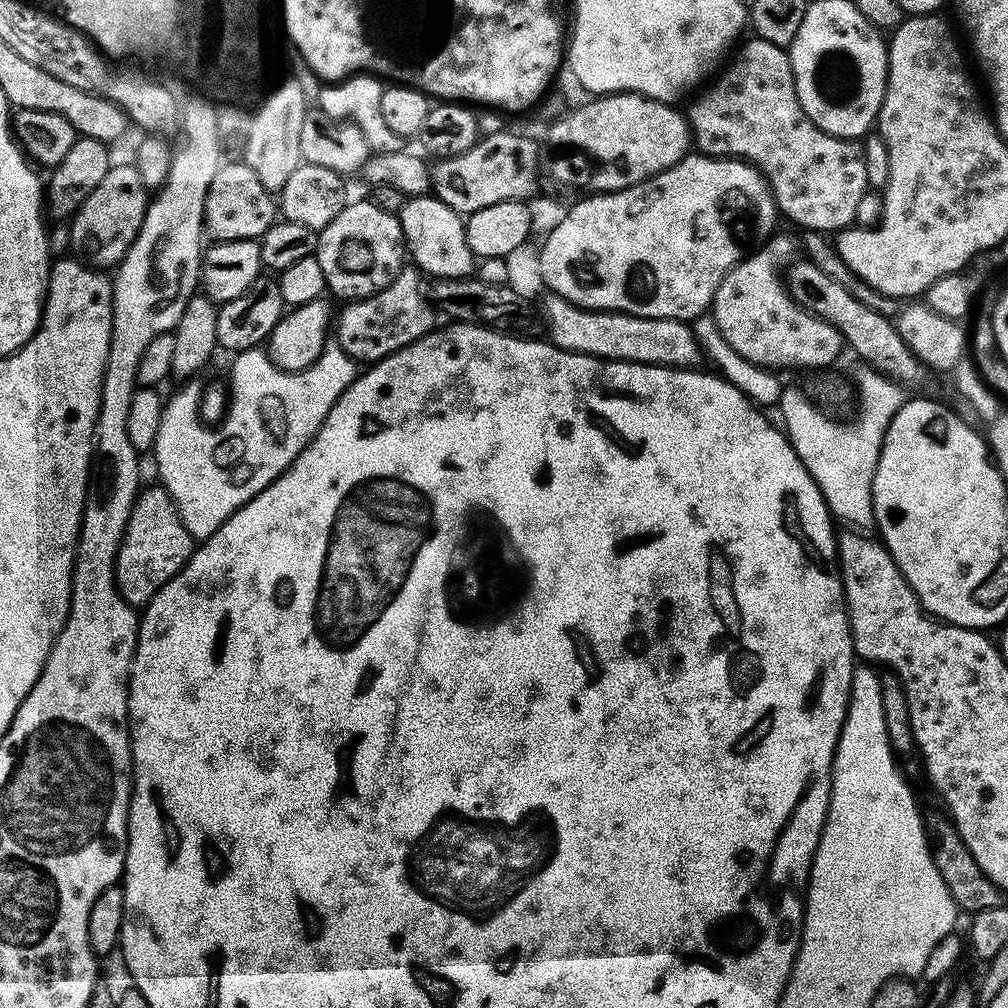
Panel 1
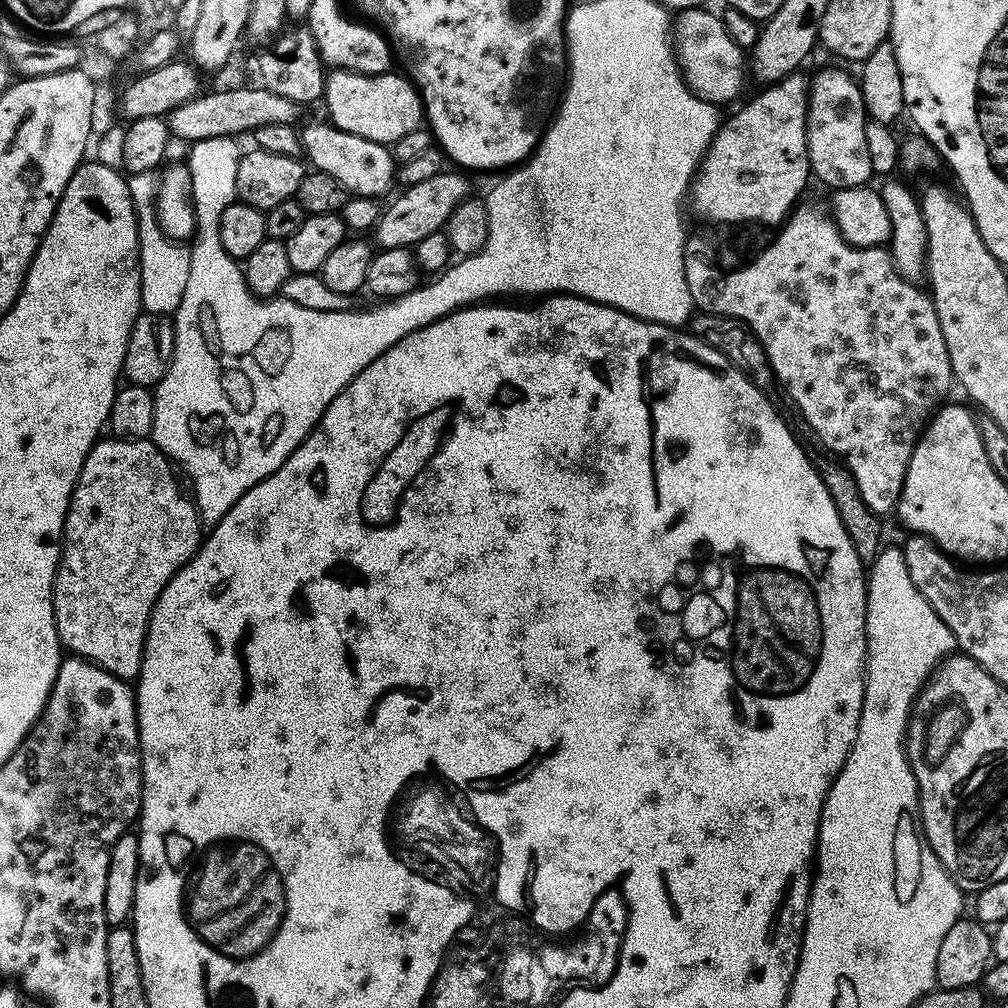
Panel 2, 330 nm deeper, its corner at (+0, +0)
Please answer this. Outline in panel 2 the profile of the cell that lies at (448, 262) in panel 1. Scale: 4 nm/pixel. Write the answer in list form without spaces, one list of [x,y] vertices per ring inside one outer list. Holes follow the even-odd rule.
[[[328,122],[323,123],[308,124],[304,129],[299,129],[298,135],[307,163],[317,172],[338,178],[338,182],[342,182],[342,186],[352,196],[384,198],[391,190],[392,183],[395,185],[398,180],[398,165],[391,151],[370,138],[344,132]]]

